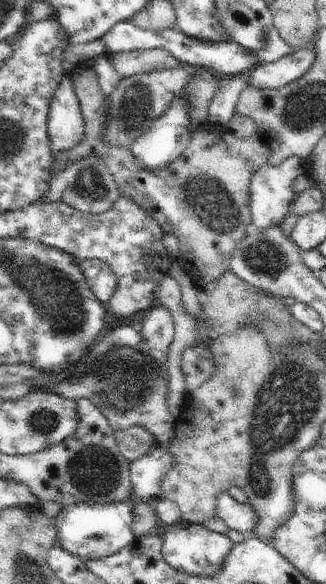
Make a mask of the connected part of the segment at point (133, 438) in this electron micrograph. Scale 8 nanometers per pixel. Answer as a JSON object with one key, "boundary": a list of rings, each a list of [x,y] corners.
{"boundary":[[[135,426],[119,432],[114,432],[115,440],[118,444],[118,451],[125,456],[130,464],[145,456],[151,446],[156,445],[157,438],[145,428],[145,426]]]}

